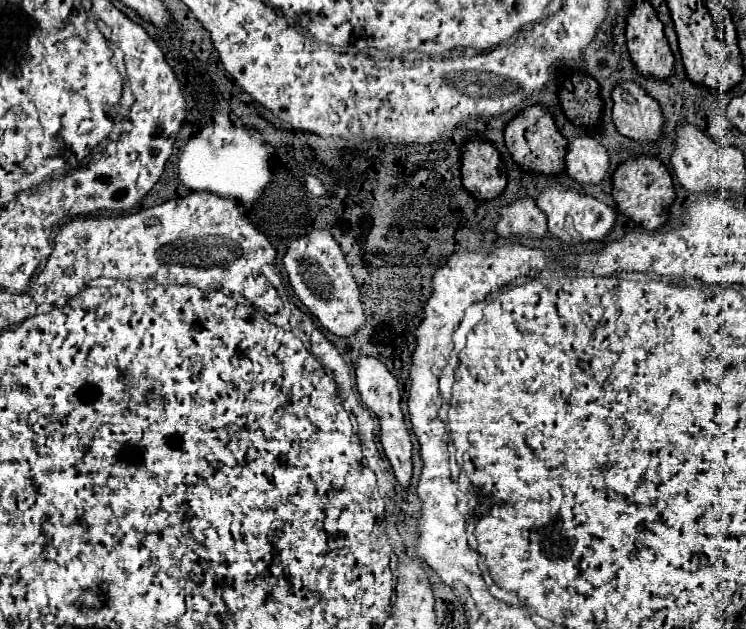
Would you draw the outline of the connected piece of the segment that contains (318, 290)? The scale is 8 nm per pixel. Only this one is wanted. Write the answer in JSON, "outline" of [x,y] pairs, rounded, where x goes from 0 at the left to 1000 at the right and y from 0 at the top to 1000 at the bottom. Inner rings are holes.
{"outline":[[[418,364],[413,374],[389,383],[378,418],[386,431],[389,453],[397,472],[413,488],[413,494],[448,533],[466,536],[488,514],[483,459],[466,428],[456,390],[448,383],[445,370],[437,364]]]}

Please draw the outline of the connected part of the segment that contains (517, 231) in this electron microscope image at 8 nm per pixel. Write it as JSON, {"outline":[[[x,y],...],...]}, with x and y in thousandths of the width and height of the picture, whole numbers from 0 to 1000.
{"outline":[[[708,310],[689,316],[670,329],[670,351],[665,370],[673,377],[732,377],[732,339],[721,332],[718,320]]]}

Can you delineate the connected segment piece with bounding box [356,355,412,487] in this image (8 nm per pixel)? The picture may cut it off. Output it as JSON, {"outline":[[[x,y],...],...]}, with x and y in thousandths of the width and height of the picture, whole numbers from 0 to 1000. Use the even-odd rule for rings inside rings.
{"outline":[[[483,564],[477,574],[477,615],[485,631],[485,641],[493,650],[499,650],[509,669],[509,704],[528,746],[531,762],[539,768],[539,774],[547,774],[550,758],[552,758],[552,733],[550,733],[552,701],[550,701],[550,688],[542,669],[542,657],[536,650],[536,618],[534,618],[531,599],[517,587],[517,580],[509,571]]]}

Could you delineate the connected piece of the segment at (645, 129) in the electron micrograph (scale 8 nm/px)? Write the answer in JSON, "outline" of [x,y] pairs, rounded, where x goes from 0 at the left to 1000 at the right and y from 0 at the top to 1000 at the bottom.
{"outline":[[[831,129],[820,141],[820,192],[826,205],[853,224],[879,224],[887,215],[885,167],[853,129]]]}

